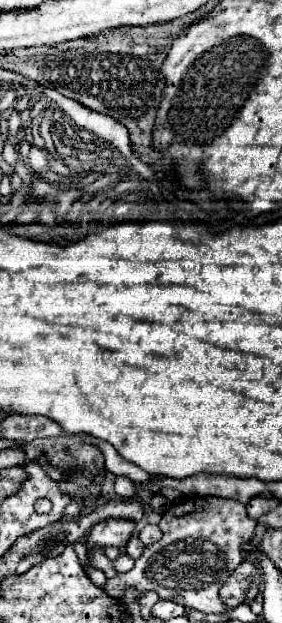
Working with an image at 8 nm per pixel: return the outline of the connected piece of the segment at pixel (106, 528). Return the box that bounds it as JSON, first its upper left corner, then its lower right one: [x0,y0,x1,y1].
[86,519,136,547]

